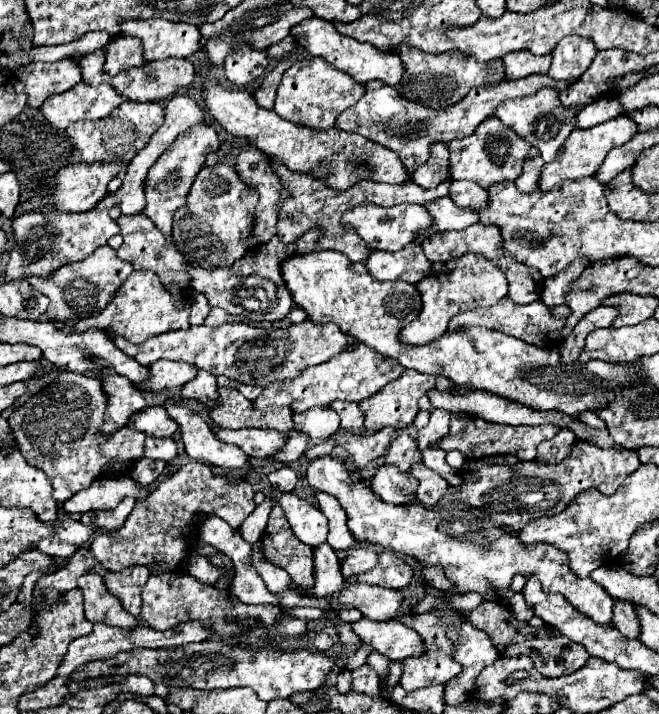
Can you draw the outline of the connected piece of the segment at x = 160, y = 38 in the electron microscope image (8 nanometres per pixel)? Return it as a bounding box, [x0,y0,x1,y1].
[120,18,200,60]

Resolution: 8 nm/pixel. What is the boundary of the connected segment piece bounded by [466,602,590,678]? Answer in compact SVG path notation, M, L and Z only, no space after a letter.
M482 602L476 610L466 614L468 620L476 626L484 626L486 634L490 636L490 640L494 642L494 646L498 648L498 652L502 656L518 656L518 654L528 654L536 666L536 670L548 678L556 678L556 676L566 676L576 672L578 668L582 668L588 662L588 652L584 646L568 640L566 636L552 636L548 632L548 628L532 628L526 622L516 620L516 616L512 614L512 610L496 604L496 602Z

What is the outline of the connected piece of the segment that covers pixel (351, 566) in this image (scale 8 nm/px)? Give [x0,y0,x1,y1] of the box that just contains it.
[342,548,378,578]

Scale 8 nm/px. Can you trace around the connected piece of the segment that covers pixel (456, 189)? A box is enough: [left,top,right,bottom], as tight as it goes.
[450,180,488,212]

